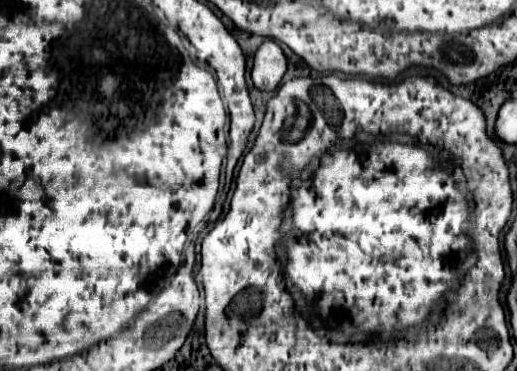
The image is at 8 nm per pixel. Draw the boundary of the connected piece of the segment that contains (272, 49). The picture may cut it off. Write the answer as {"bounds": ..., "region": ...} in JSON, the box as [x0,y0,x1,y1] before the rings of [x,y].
{"bounds":[252,39,286,91],"region":[[[272,39],[264,41],[254,53],[252,81],[262,91],[274,91],[286,73],[286,57]]]}

